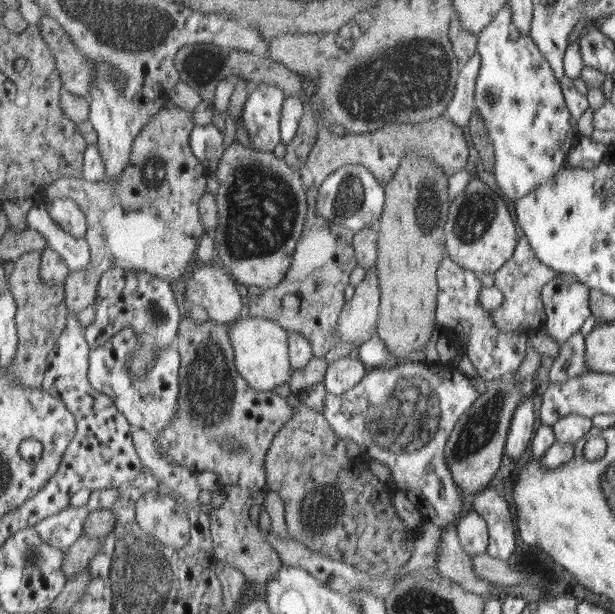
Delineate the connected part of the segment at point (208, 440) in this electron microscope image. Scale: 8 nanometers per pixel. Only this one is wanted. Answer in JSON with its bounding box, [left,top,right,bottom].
[155,312,294,587]

